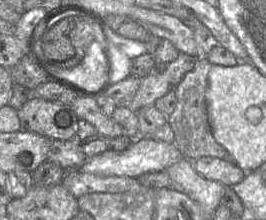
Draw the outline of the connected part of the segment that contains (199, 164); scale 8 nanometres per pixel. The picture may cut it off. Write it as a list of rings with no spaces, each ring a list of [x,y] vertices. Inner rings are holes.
[[[200,157],[193,161],[195,170],[206,179],[213,180],[232,188],[246,176],[234,161],[226,161],[215,157]]]

